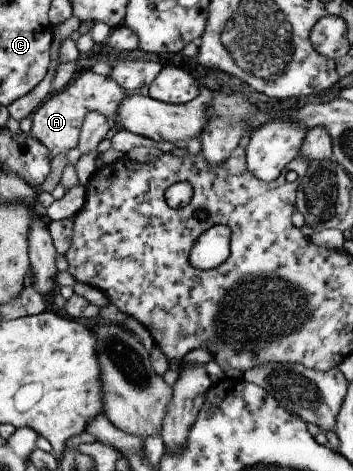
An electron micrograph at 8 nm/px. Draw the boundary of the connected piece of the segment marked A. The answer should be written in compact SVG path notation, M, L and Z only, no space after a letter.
M84 71L83 75L76 78L70 85L58 87L56 93L52 93L50 97L42 103L31 116L32 126L28 135L37 138L48 148L51 156L57 154L67 154L69 150L76 149L80 139L79 131L82 128L85 116L92 111L98 111L103 114L108 122L112 122L113 130L122 129L117 124L115 118L118 105L126 95L129 95L126 89L123 89L114 79L108 75L97 75L92 71Z

